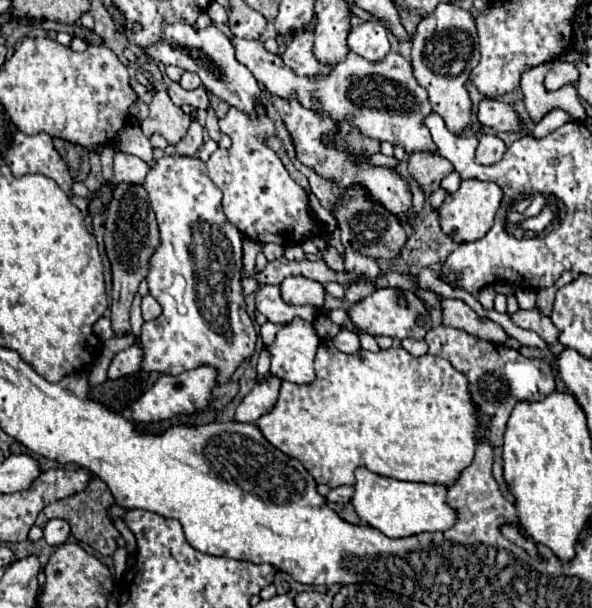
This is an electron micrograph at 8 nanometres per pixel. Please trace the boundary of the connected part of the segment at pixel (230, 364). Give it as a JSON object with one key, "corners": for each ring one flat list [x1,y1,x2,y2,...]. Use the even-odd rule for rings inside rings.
{"corners":[[165,156,159,158,145,180,145,190,149,194,149,202,157,216,161,246,151,258,151,270,147,274,149,294,161,304,163,312,159,318,149,320,141,328,141,344,145,350,143,370,145,372,161,372,161,374,181,374,199,364,211,364,219,370,217,382,225,384,237,366,249,358,255,350,255,328,251,316,245,312,243,296,241,296,241,234,239,230,225,218,221,208,221,190,207,176,205,162,189,156],[181,274,185,278,185,314,179,312,177,300,163,292,167,290,175,276]]}

